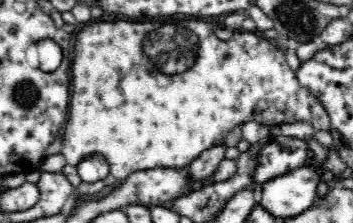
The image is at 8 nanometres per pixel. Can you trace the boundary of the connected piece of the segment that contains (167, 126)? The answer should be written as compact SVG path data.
M117 20L85 24L75 39L70 68L71 98L68 119L61 130L61 153L67 165L77 167L87 156L103 156L110 167L103 179L95 183L82 181L75 191L93 195L136 171L188 166L203 151L224 142L236 125L251 120L269 127L308 121L315 131L331 129L327 110L301 86L296 71L287 64L285 53L279 50L276 42L251 31L234 32L228 40L222 40L216 36L213 25L205 21L193 21L193 31L187 23L129 23Z

